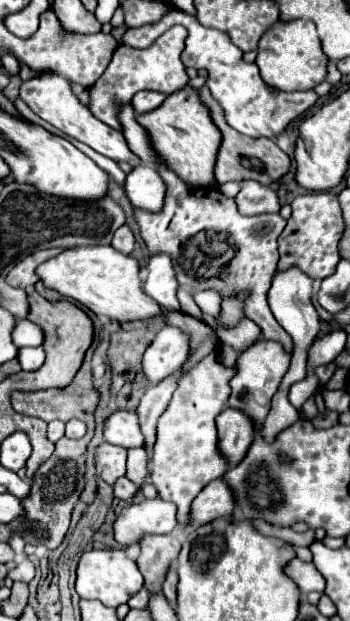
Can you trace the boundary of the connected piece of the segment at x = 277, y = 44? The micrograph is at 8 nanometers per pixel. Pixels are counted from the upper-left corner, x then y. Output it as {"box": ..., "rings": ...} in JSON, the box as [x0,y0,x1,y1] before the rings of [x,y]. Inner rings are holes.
{"box":[255,20,329,92],"rings":[[[277,20],[277,24],[273,24],[273,28],[269,28],[269,32],[265,32],[265,36],[259,40],[255,64],[259,66],[265,84],[281,92],[293,92],[313,90],[317,84],[325,82],[329,58],[325,58],[317,28],[311,20],[291,20],[289,24],[281,24],[281,20]]]}

